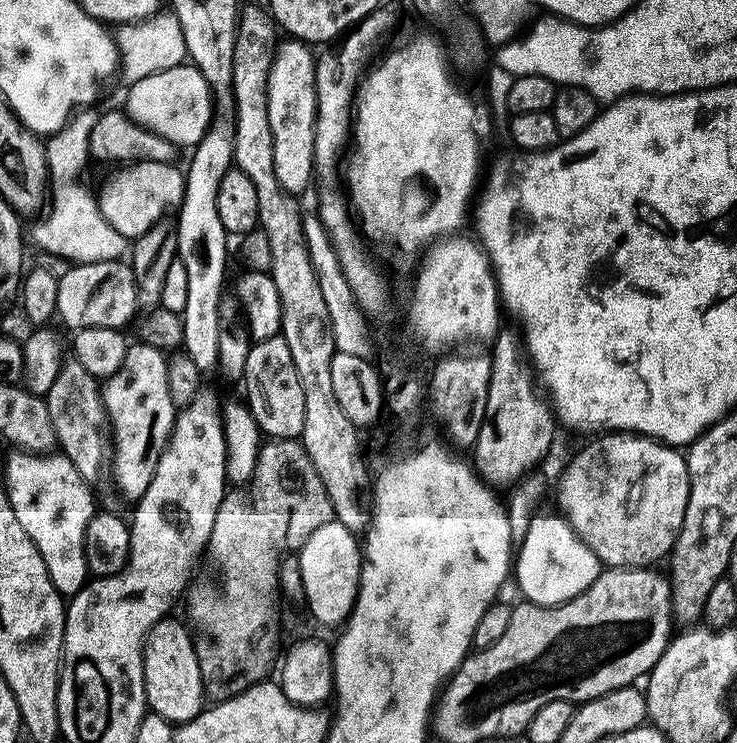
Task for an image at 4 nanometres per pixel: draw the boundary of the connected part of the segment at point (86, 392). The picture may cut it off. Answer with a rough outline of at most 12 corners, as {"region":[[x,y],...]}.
{"region":[[65,359],[46,403],[59,451],[100,472],[106,413],[97,377]]}

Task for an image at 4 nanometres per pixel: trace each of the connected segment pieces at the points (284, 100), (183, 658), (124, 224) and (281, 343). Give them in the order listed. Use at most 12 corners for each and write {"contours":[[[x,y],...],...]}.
{"contours":[[[284,38],[268,75],[274,174],[301,194],[316,162],[316,60]],[[159,620],[144,640],[144,699],[183,724],[206,697],[194,637]],[[166,160],[121,167],[98,188],[102,218],[146,234],[184,196]],[[283,334],[251,345],[242,386],[265,437],[295,440],[302,382]]]}

